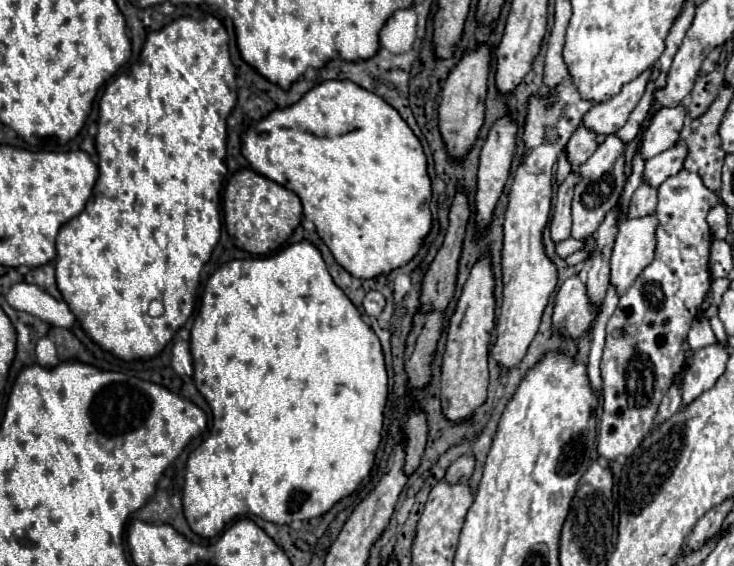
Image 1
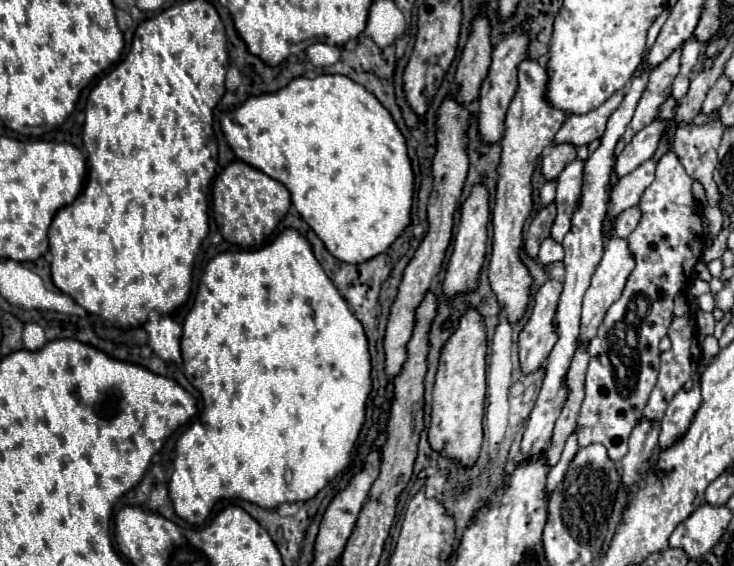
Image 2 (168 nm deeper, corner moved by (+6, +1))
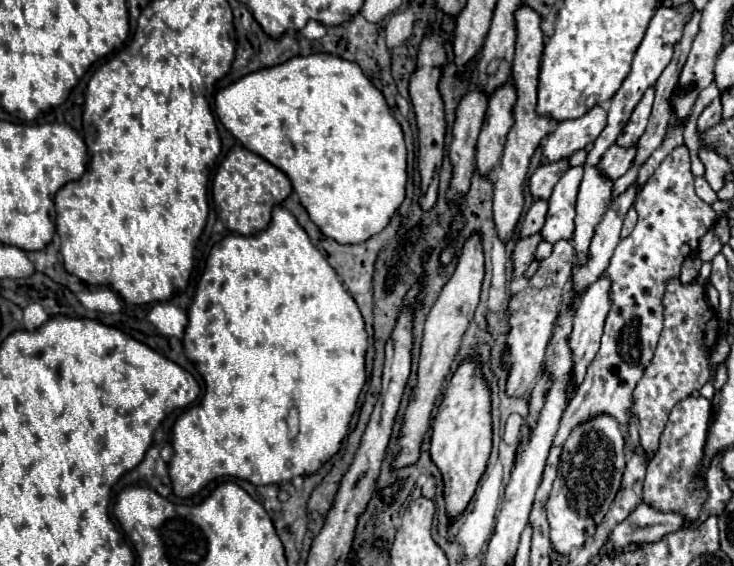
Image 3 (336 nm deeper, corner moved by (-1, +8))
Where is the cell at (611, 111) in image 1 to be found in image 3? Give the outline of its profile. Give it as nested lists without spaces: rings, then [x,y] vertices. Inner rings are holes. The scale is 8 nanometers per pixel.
[[[600,105],[592,107],[586,115],[578,119],[562,121],[556,125],[554,133],[546,137],[542,157],[546,159],[546,163],[568,159],[576,151],[584,149],[588,143],[594,143],[604,127],[606,127],[606,111]]]

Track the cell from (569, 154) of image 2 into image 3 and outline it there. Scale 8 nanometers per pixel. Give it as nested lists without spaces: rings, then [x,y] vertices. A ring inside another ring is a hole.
[[[568,159],[558,161],[558,163],[542,163],[534,175],[530,177],[530,193],[532,199],[548,199],[554,185],[562,177],[562,173],[568,169]]]

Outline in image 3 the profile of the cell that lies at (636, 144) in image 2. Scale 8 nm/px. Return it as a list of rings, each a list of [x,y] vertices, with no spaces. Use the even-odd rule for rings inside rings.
[[[612,145],[612,147],[608,147],[608,151],[600,157],[600,163],[598,163],[596,167],[598,167],[598,171],[600,171],[606,179],[614,181],[614,179],[618,179],[620,175],[624,175],[624,173],[630,169],[630,165],[632,165],[632,161],[634,161],[634,155],[636,155],[636,147],[624,149],[624,147]]]

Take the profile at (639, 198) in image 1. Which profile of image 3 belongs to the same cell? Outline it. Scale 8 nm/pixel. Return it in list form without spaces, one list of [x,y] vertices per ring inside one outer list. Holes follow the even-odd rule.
[[[632,207],[632,209],[626,213],[626,217],[624,217],[624,227],[622,227],[622,233],[620,233],[622,239],[632,233],[632,229],[636,227],[636,221],[638,221],[638,215],[636,215],[636,211],[634,211],[634,207]]]

